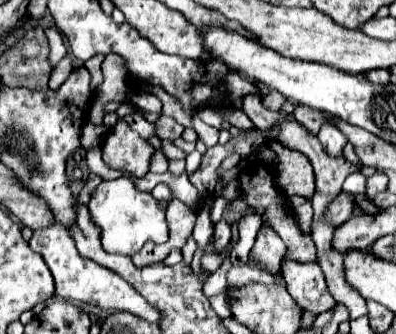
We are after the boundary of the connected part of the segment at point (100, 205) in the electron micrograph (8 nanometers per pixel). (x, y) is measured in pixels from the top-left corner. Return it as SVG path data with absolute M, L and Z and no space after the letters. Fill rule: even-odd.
M119 177L115 181L103 181L91 195L89 211L93 221L101 227L101 241L107 251L133 255L143 249L147 241L167 243L169 241L169 225L165 219L165 207L151 193L143 193L135 187L129 177Z

